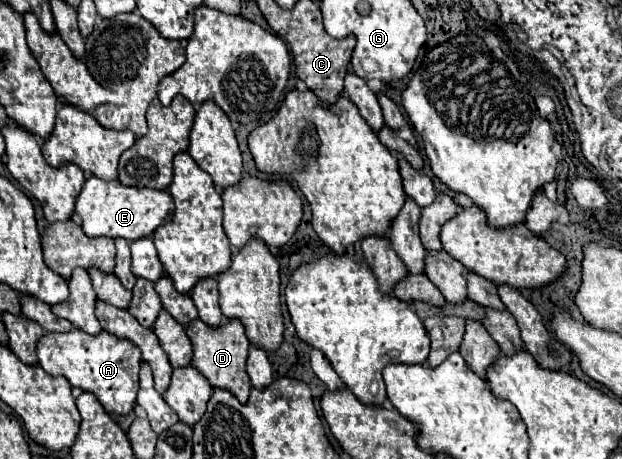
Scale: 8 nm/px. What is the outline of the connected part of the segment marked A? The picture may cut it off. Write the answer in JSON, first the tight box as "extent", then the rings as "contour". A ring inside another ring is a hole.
{"extent":[36,330,140,416],"contour":[[[82,330],[64,334],[46,332],[46,336],[38,342],[36,354],[38,364],[50,376],[64,376],[74,388],[92,392],[108,414],[126,416],[134,410],[140,372],[140,356],[134,344],[126,340],[114,340],[114,336],[108,332],[100,332],[98,336],[90,336]]]}

